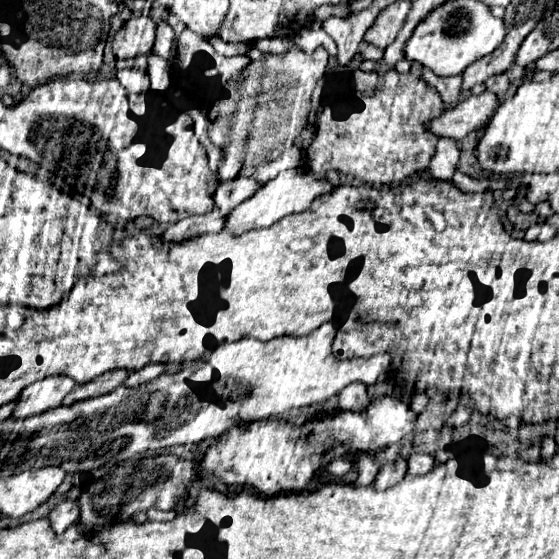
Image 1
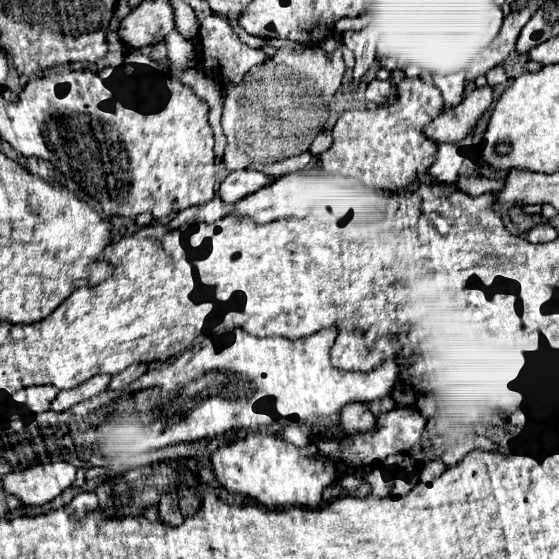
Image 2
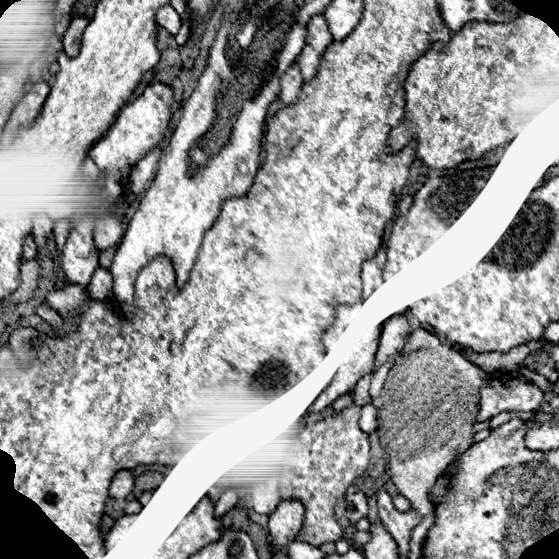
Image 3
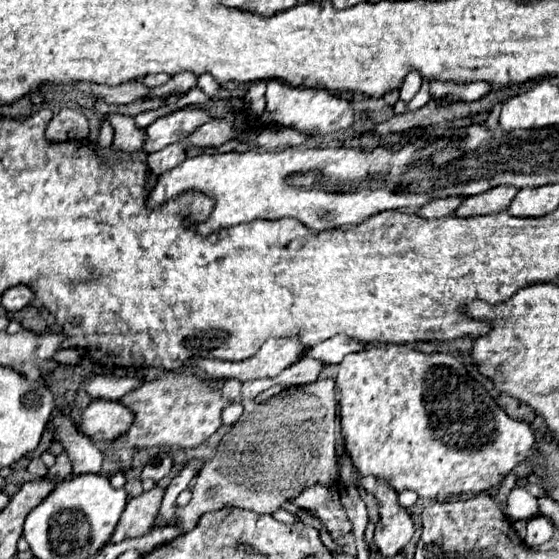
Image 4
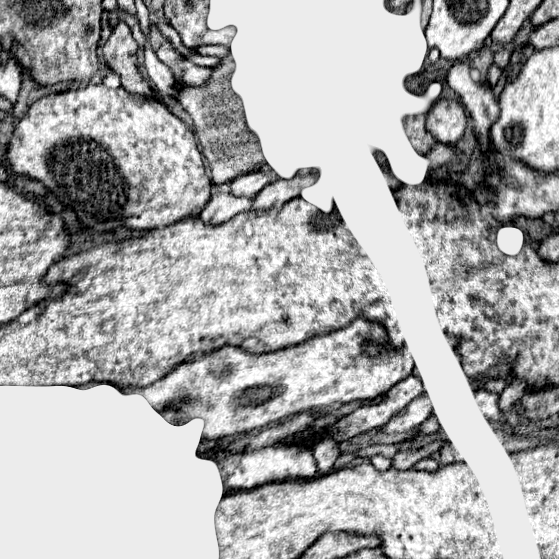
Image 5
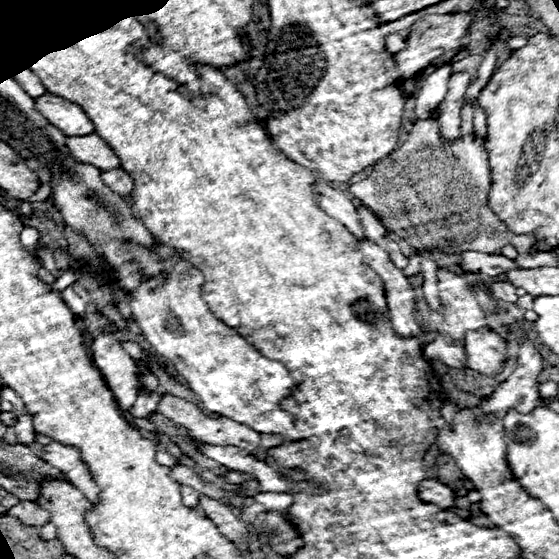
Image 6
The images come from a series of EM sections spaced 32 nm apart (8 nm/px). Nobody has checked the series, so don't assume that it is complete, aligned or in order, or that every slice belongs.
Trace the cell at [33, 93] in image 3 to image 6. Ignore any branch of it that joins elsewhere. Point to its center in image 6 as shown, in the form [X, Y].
[64, 458]

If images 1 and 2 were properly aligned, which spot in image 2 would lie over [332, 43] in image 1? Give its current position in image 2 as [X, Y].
[348, 54]

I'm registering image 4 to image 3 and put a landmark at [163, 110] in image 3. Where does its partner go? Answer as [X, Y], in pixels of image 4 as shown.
[336, 127]

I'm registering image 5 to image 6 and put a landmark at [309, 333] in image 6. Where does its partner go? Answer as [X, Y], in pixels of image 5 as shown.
[331, 279]

